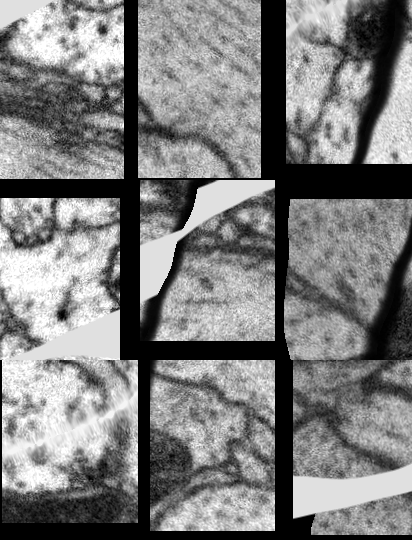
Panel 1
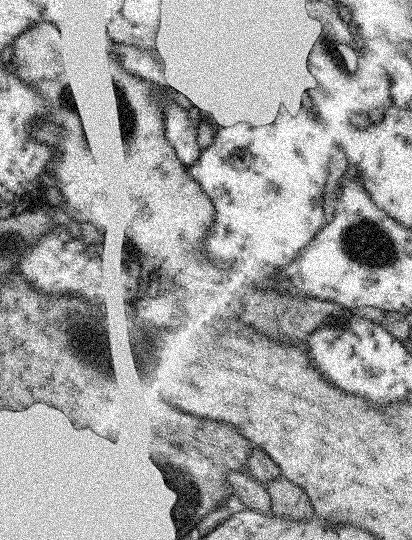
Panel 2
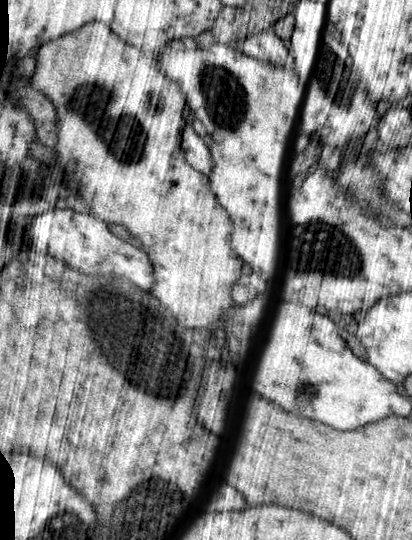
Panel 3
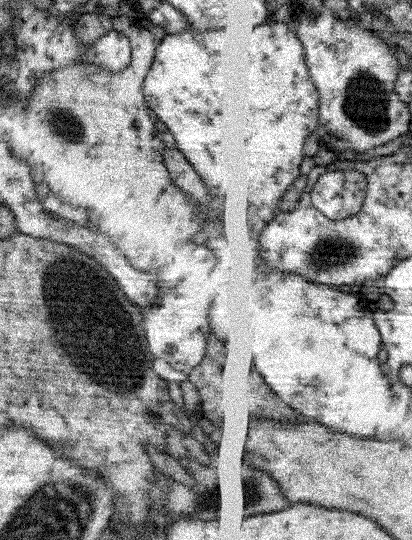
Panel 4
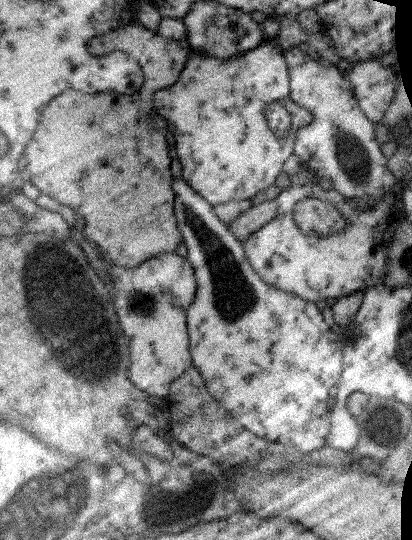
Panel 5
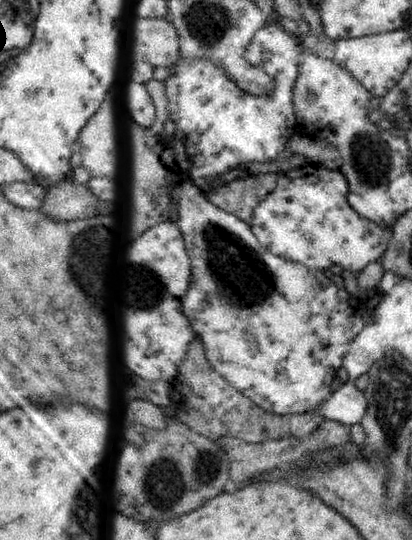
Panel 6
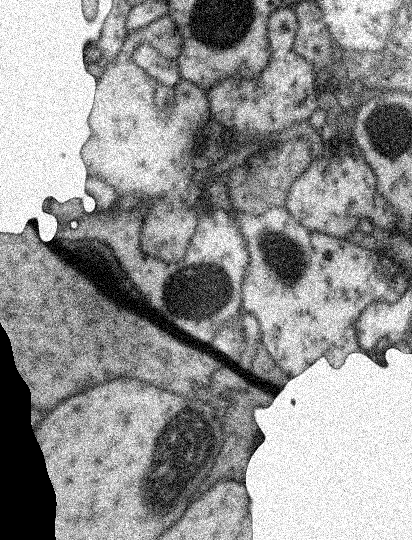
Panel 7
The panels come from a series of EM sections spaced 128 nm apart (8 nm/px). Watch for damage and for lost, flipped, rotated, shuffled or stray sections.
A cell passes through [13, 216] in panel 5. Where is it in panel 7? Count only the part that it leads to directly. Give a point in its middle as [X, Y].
[69, 207]

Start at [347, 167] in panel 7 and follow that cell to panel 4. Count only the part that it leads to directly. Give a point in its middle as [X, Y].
[304, 243]

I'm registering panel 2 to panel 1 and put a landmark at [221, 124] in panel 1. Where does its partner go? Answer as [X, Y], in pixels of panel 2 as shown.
[377, 533]

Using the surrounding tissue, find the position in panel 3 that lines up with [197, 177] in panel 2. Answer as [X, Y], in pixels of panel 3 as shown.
[206, 176]

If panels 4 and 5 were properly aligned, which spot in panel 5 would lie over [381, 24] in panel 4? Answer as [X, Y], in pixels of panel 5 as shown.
[350, 52]

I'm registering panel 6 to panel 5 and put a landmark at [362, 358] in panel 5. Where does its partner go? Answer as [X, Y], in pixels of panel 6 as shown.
[377, 334]

